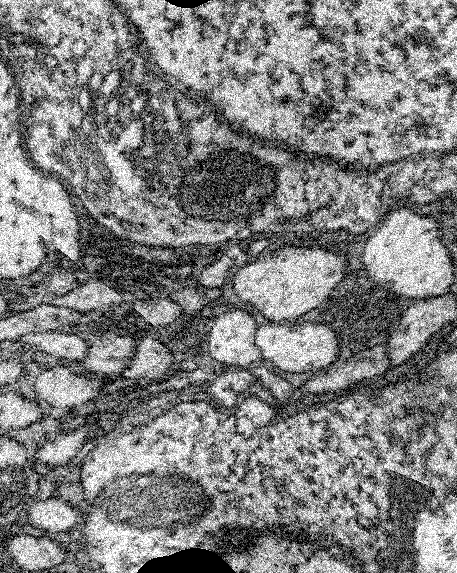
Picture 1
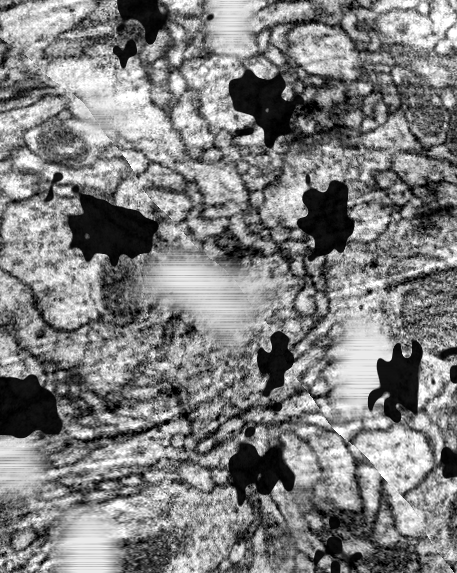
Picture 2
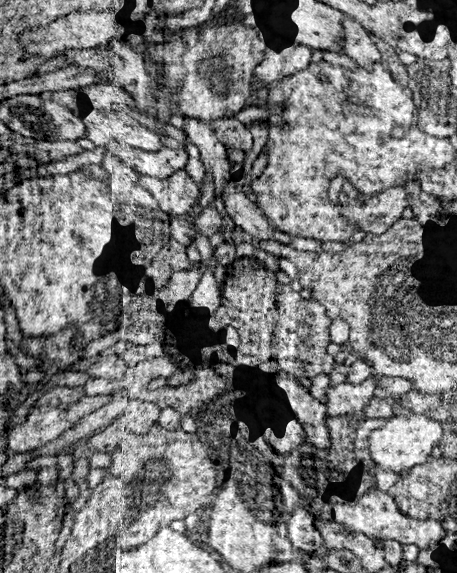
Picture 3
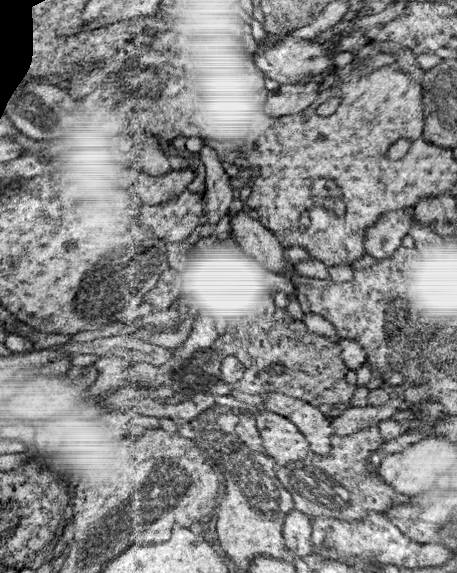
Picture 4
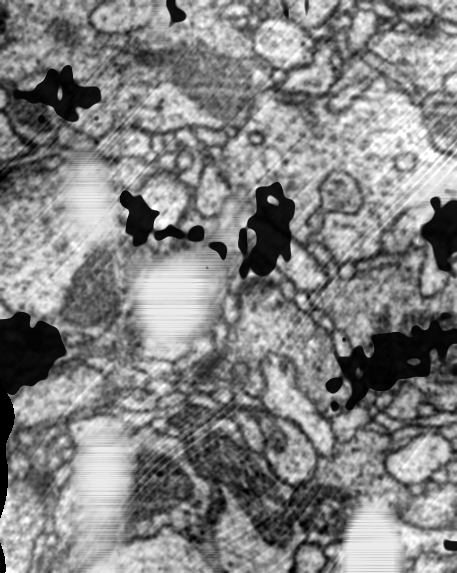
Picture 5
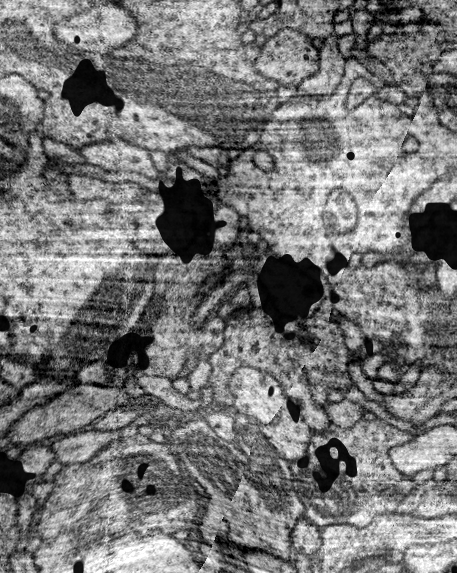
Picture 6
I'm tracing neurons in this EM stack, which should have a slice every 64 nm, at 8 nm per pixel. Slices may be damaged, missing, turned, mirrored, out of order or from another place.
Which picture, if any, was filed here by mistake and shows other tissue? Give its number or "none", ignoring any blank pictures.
1

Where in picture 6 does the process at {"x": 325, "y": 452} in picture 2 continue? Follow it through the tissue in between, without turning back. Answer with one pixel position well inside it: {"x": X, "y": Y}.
{"x": 256, "y": 394}

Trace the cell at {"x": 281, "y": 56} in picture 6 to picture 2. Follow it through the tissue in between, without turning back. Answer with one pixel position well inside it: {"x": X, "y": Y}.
{"x": 321, "y": 50}

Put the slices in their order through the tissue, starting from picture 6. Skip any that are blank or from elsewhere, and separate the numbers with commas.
6, 5, 4, 3, 2

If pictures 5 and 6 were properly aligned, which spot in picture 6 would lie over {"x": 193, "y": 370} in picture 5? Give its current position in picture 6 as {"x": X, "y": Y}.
{"x": 177, "y": 384}

